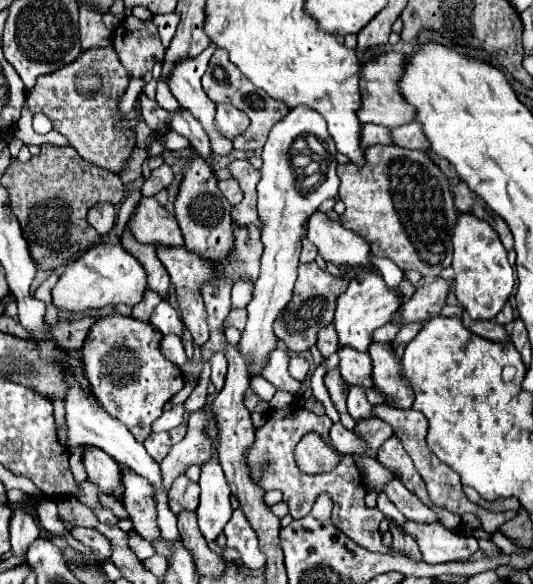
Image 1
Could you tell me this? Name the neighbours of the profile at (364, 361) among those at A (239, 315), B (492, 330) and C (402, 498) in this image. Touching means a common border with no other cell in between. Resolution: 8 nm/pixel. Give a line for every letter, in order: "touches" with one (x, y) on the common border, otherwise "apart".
A: apart
B: apart
C: apart

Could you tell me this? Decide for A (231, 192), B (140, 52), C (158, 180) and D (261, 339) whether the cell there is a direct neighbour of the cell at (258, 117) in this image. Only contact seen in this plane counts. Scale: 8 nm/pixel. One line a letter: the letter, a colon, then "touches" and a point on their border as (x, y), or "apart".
A: apart
B: apart
C: apart
D: touches (272, 126)

